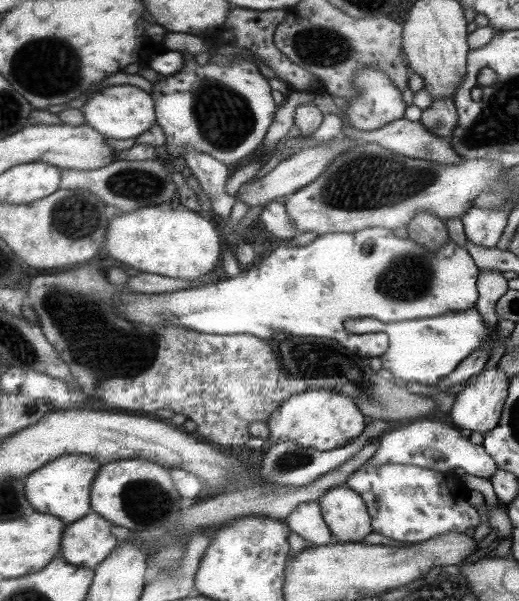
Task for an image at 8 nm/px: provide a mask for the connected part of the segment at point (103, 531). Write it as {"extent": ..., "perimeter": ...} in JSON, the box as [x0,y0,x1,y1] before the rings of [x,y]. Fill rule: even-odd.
{"extent":[62,513,116,569],"perimeter":[[[88,513],[86,517],[66,525],[62,558],[72,566],[95,569],[116,550],[112,524],[103,515]]]}

